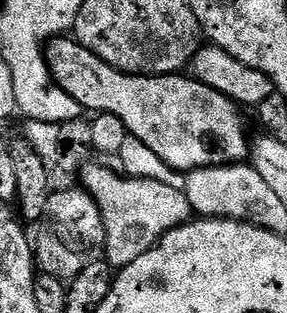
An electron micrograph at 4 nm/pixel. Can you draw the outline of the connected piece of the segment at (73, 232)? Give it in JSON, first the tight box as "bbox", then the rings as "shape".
{"bbox":[33,187,106,281],"shape":[[[76,187],[76,189],[54,190],[50,199],[46,201],[45,215],[40,223],[40,231],[35,235],[33,245],[38,270],[45,274],[51,274],[62,281],[70,281],[77,275],[93,265],[94,262],[104,258],[106,250],[106,237],[104,235],[104,220],[101,219],[100,208],[96,201],[88,195],[86,189]]]}

